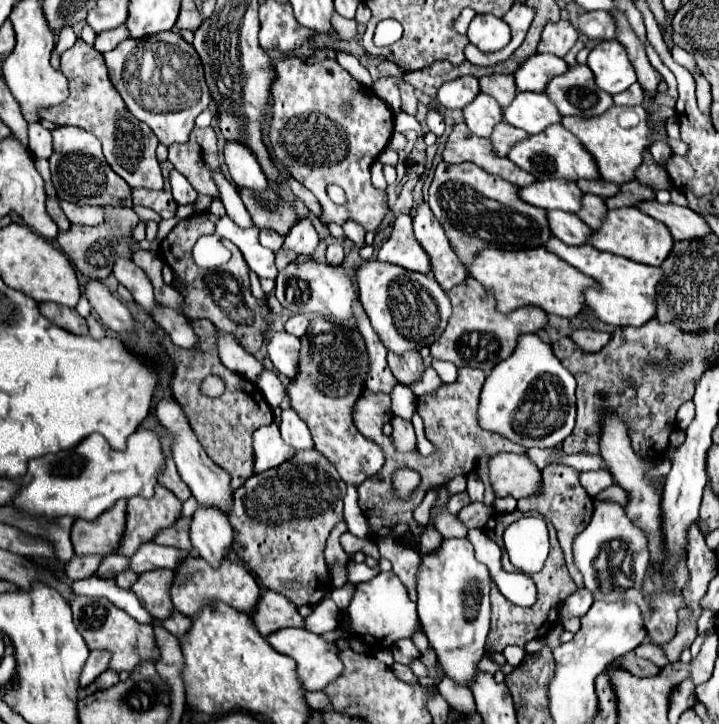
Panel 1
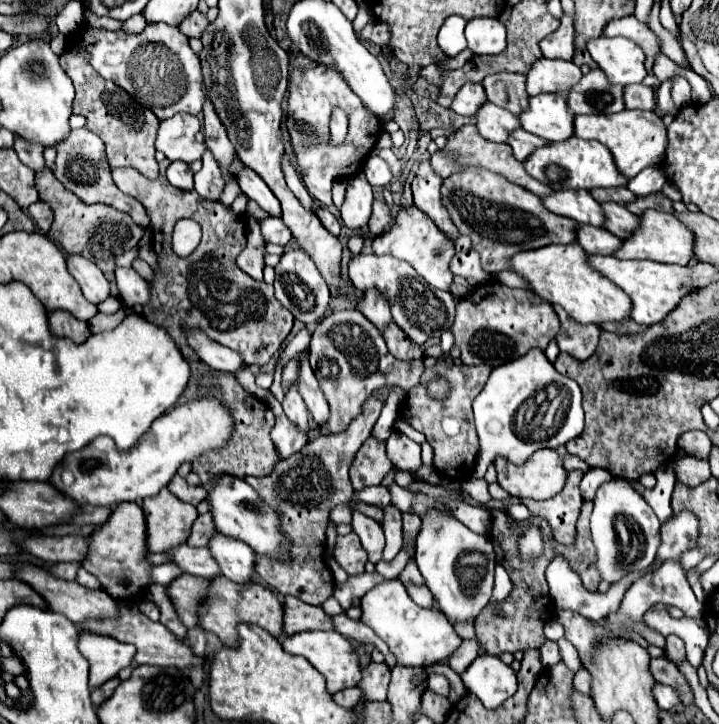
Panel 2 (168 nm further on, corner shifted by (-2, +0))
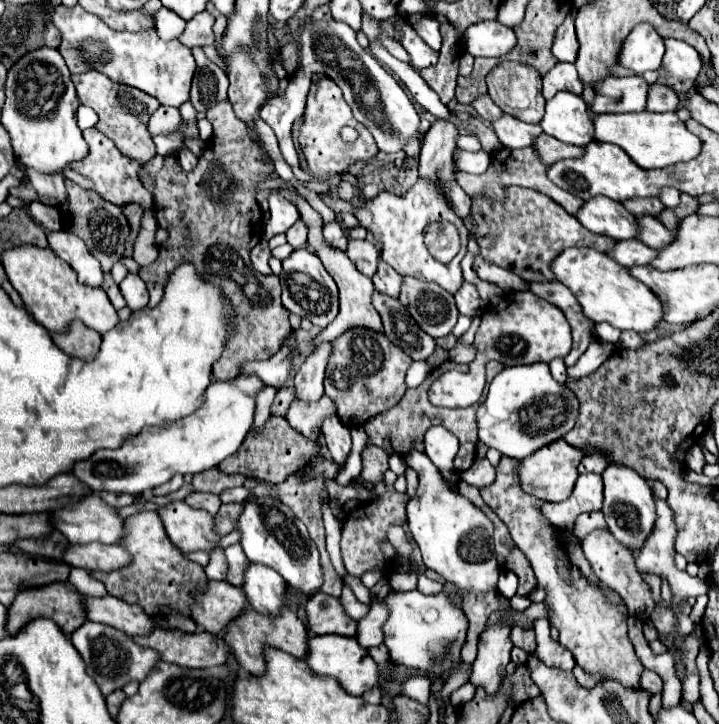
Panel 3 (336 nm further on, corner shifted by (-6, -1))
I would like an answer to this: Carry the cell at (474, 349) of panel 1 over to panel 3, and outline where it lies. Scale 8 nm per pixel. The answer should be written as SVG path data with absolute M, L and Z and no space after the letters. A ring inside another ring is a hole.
M509 292L503 300L485 310L481 316L481 326L475 334L477 358L469 364L469 372L475 370L475 364L499 360L503 366L523 366L545 362L549 364L553 358L565 358L571 350L571 328L567 318L559 308L549 304L547 300L535 296L533 292Z

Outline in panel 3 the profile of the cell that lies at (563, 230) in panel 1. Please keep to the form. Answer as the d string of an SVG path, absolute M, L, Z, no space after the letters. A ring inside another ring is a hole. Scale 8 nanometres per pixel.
M623 240L623 242L617 242L617 246L611 252L611 258L631 268L631 266L649 266L657 254L659 254L657 250L647 248L639 240Z

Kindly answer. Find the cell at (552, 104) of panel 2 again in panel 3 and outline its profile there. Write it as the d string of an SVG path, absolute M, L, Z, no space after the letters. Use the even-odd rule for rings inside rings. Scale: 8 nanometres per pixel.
M559 92L547 100L547 110L539 126L545 134L573 146L585 146L595 136L587 104L581 96L571 92Z

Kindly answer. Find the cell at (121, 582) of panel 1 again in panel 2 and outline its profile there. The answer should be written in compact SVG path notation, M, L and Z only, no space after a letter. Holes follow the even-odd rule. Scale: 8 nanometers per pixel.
M165 563L153 567L150 571L151 582L167 585L181 575L181 569L174 563Z

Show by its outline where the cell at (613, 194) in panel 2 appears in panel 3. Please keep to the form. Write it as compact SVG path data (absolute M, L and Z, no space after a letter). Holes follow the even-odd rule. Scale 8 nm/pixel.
M633 198L633 200L627 200L623 202L623 206L635 214L635 216L659 216L663 210L665 210L665 204L659 200L659 198Z

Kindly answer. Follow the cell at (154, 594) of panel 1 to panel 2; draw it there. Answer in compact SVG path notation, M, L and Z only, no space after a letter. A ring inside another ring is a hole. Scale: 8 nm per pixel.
M181 575L167 585L167 595L187 629L197 627L197 607L201 597L205 595L205 587L207 579L195 575Z

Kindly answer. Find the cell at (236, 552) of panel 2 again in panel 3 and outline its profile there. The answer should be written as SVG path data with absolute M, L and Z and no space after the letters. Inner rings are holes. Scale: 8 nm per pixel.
M251 564L245 572L243 590L249 604L265 616L277 616L287 606L287 584L285 580L263 564Z

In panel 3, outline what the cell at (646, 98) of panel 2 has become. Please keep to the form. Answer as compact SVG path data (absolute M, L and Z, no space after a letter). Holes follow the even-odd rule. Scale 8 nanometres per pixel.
M651 84L647 110L649 112L675 112L679 108L679 96L661 84Z

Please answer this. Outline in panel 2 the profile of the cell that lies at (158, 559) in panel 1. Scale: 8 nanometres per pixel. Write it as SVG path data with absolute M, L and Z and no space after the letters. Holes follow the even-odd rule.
M175 545L167 551L167 555L171 557L171 563L175 563L183 573L189 575L197 575L197 577L205 577L211 579L213 575L219 575L219 567L215 563L215 559L211 557L207 547L189 547L189 545Z

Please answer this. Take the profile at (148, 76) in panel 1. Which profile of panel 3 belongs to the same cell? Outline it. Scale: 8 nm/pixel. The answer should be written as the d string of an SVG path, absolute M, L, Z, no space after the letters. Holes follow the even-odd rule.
M57 6L55 8L55 24L63 34L63 42L59 52L63 54L67 68L71 74L81 74L87 70L97 70L109 76L113 82L135 86L151 96L155 96L163 106L179 108L183 102L189 100L191 78L195 72L195 60L191 50L187 50L179 40L163 42L151 32L119 32L107 28L103 20L95 14L85 12L83 8L73 6Z

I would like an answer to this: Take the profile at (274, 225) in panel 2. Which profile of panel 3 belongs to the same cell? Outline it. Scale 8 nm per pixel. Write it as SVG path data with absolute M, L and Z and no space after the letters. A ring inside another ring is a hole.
M297 220L289 230L287 230L287 242L293 246L293 248L303 248L307 244L307 226Z

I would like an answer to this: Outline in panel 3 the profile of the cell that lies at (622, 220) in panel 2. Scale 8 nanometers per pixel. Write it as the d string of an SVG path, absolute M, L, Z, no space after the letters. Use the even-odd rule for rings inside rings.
M637 216L639 222L639 240L649 248L665 248L673 240L673 232L667 230L657 218L653 216Z

